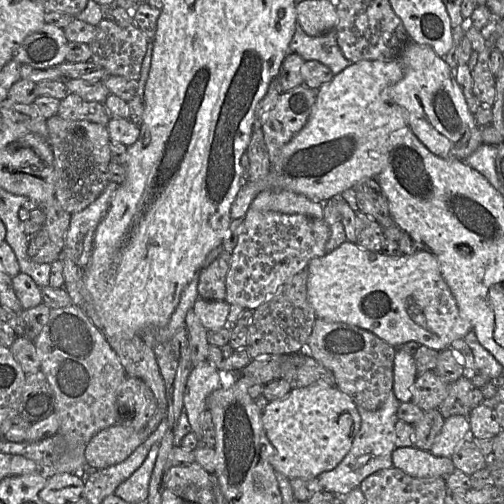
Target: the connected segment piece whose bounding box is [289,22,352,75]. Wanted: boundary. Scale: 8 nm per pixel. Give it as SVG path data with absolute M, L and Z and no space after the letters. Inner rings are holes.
M296 22L295 33L290 42L291 53L298 54L305 61L316 60L329 67L335 74L340 73L352 62L341 51L335 32L320 36L308 35Z

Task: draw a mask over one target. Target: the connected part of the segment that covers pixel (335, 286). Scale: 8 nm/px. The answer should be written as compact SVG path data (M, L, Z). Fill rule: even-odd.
M350 241L343 242L335 250L313 258L306 267L307 297L317 318L355 325L368 330L390 344L400 347L415 341L437 351L449 348L456 339L472 330L442 277L437 259L430 251L414 255L387 256L381 252L363 249Z

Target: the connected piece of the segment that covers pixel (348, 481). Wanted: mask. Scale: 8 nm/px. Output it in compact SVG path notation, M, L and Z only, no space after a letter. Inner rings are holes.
M394 392L388 394L383 405L374 411L357 407L361 418L361 426L354 437L352 446L340 462L340 464L331 471L323 472L317 480L323 490L333 493L335 496L346 496L353 489L359 488L360 483L368 476L393 467L392 453L395 446L395 424L398 421L397 410L400 402Z

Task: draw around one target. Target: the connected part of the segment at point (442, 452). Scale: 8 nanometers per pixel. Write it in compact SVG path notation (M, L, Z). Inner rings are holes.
M454 415L444 420L440 433L429 450L434 456L452 457L461 443L471 436L469 415Z

